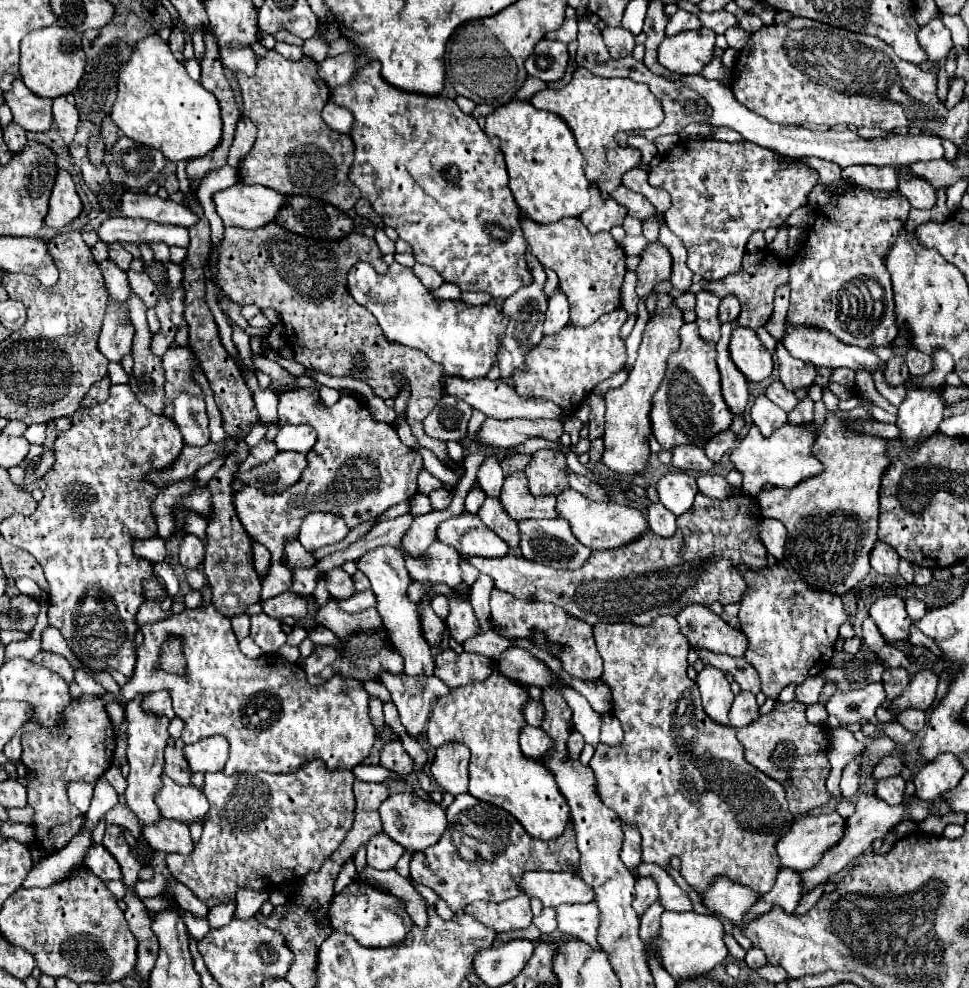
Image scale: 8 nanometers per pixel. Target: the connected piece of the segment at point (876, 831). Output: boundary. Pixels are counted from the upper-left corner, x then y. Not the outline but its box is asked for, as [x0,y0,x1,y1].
[802,794,930,896]

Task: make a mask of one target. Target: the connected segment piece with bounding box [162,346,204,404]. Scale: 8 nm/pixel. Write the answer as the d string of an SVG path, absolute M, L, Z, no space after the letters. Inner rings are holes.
M170 346L162 358L164 372L166 372L166 404L172 404L178 392L190 392L192 396L204 396L198 384L190 378L190 368L196 364L194 352L190 348Z

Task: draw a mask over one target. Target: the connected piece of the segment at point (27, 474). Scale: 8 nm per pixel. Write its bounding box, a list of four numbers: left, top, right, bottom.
[8,446,54,488]

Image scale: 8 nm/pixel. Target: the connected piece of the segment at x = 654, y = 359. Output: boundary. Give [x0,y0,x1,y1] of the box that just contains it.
[602,280,684,474]

